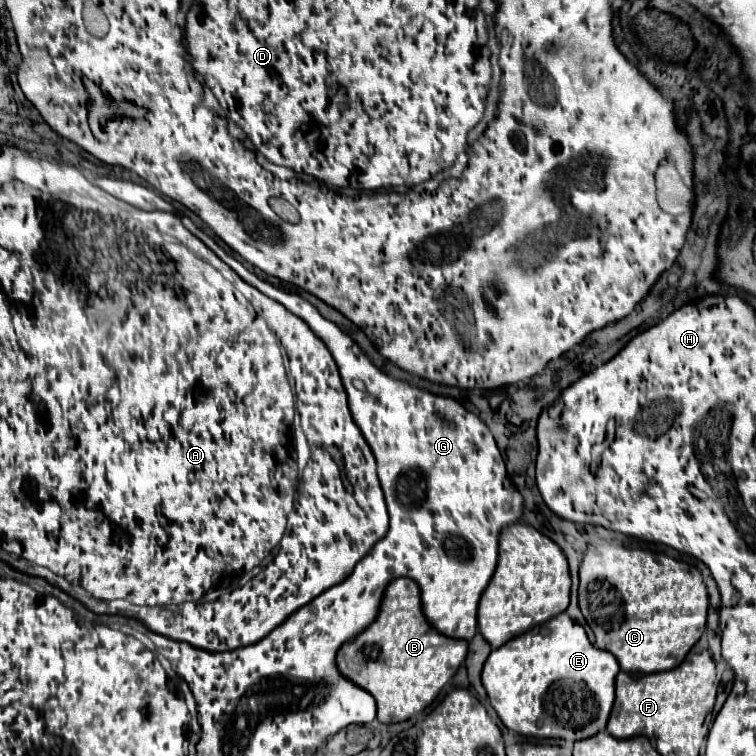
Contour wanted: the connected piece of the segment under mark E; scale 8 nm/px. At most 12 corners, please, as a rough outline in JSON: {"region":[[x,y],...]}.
{"region":[[563,612],[493,650],[509,730],[605,730],[619,662]]}

